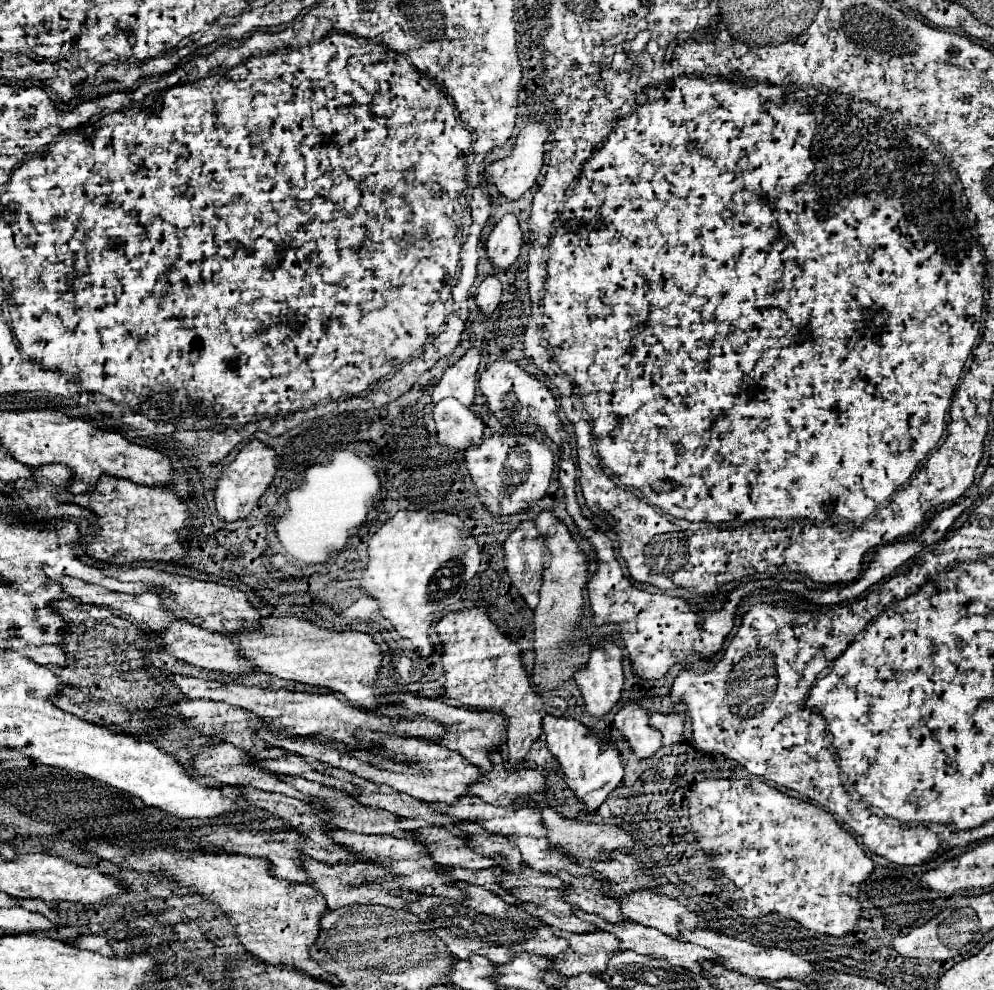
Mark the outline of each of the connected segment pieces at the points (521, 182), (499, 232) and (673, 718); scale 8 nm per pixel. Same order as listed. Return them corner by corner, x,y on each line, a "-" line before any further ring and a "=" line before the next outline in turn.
524,118
522,122
522,128
520,128
520,134
516,138
516,146
512,148
510,156
504,158
504,160
498,160
494,164
490,164
484,172
488,184
494,184
496,190
510,202
518,200
524,192
528,192
536,182
538,182
538,176
540,176
540,168
542,168
542,156
544,156
544,142
548,138
548,126
538,122
538,120
530,120
530,118
=
506,214
502,222
498,222
492,228
486,240
488,260
496,270
504,272
516,262
520,254
520,246
522,246
522,232
520,232
518,220
514,214
=
652,714
648,724
662,734
664,746
672,746
680,742
684,730
684,714

